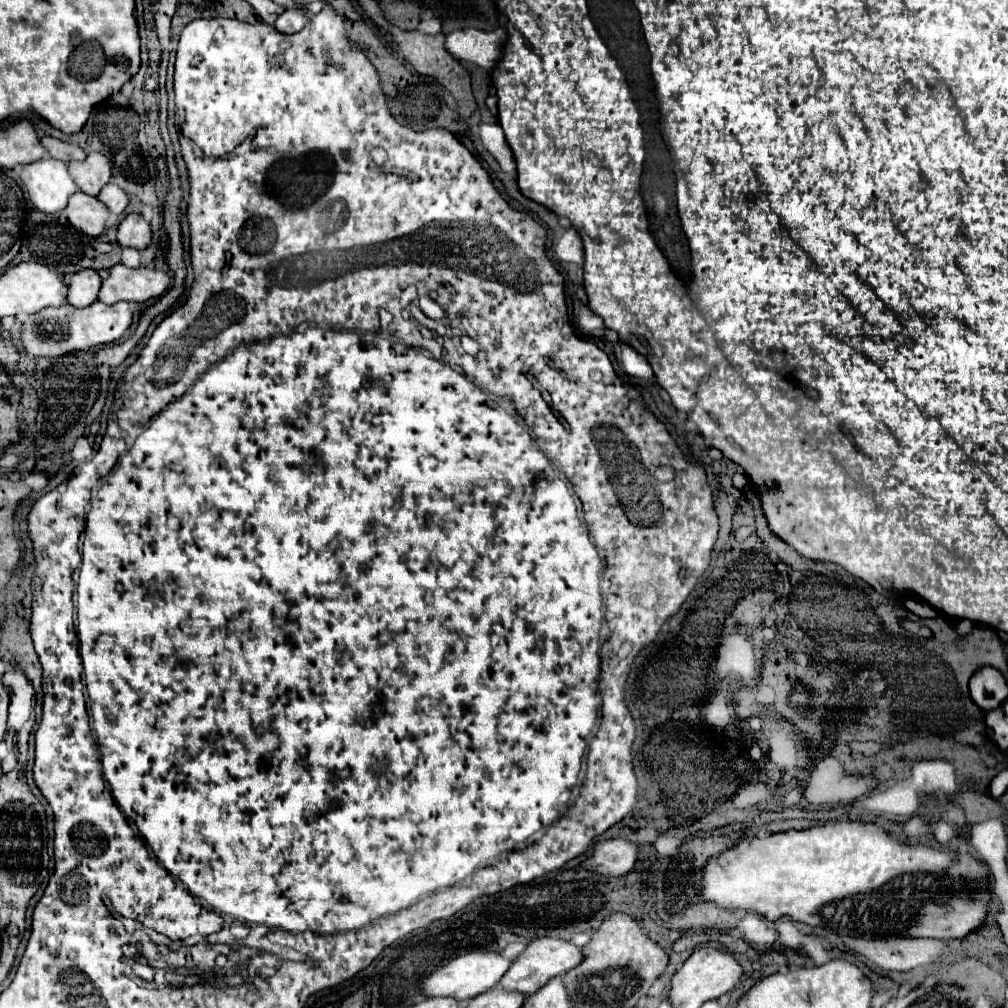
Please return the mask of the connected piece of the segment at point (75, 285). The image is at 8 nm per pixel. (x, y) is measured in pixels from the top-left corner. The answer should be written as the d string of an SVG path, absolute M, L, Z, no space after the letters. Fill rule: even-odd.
M81 269L71 277L67 301L73 307L89 307L97 301L97 293L101 289L101 277L95 269Z

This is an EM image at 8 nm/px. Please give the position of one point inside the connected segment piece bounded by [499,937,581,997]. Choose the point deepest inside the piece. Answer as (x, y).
(545, 958)

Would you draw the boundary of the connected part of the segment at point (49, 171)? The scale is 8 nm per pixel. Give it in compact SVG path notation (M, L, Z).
M53 157L23 165L19 177L35 209L43 213L63 211L69 195L77 191L77 185L67 173L67 165Z

